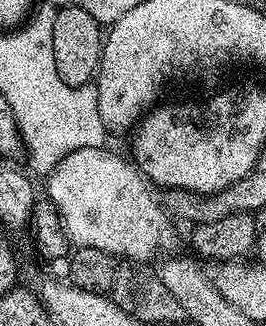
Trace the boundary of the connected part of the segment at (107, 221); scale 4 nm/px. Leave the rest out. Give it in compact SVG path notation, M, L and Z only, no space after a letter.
M84 147L80 151L72 151L67 157L57 158L55 165L58 166L51 171L46 181L46 193L50 196L49 204L62 221L62 229L71 246L108 251L113 257L129 259L134 263L150 263L157 253L166 255L173 250L170 248L174 245L175 222L160 204L159 198L157 201L150 194L151 186L138 172L133 160L126 158L125 161L120 154L113 153L110 147Z

